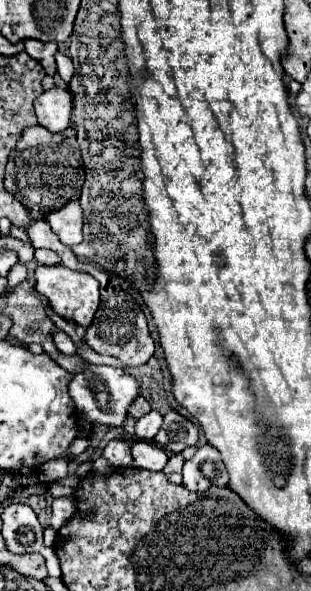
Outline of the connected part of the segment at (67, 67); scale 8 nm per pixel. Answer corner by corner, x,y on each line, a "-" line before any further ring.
58,51
58,53
56,53
56,63
58,63
58,75
60,75
60,79
66,83
66,89
70,91
70,79
72,79
72,75
74,75
72,59

